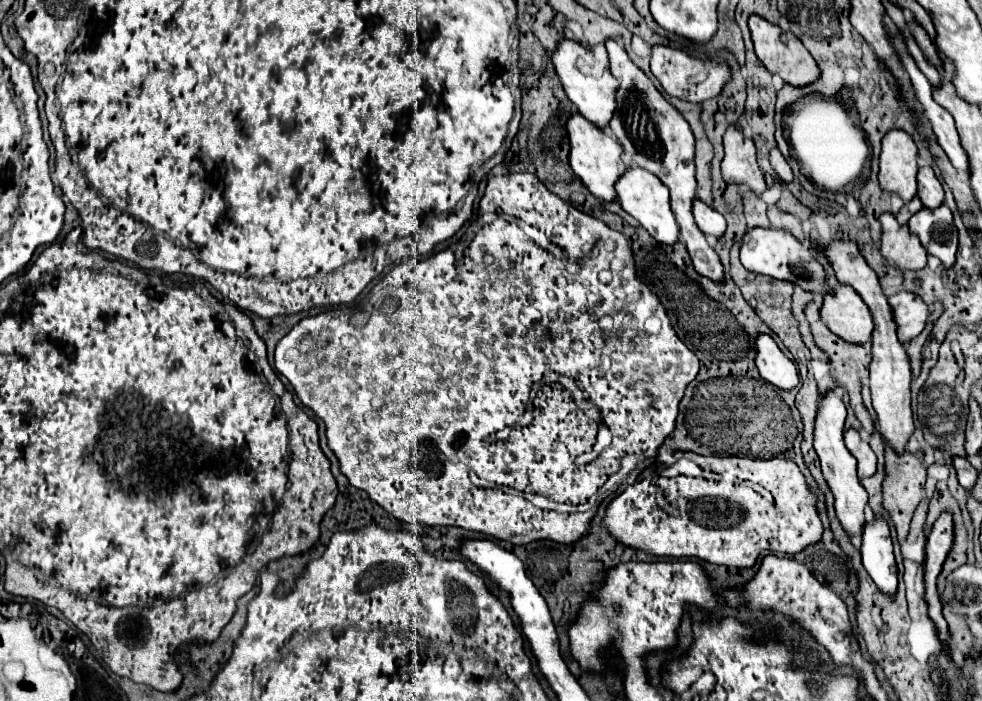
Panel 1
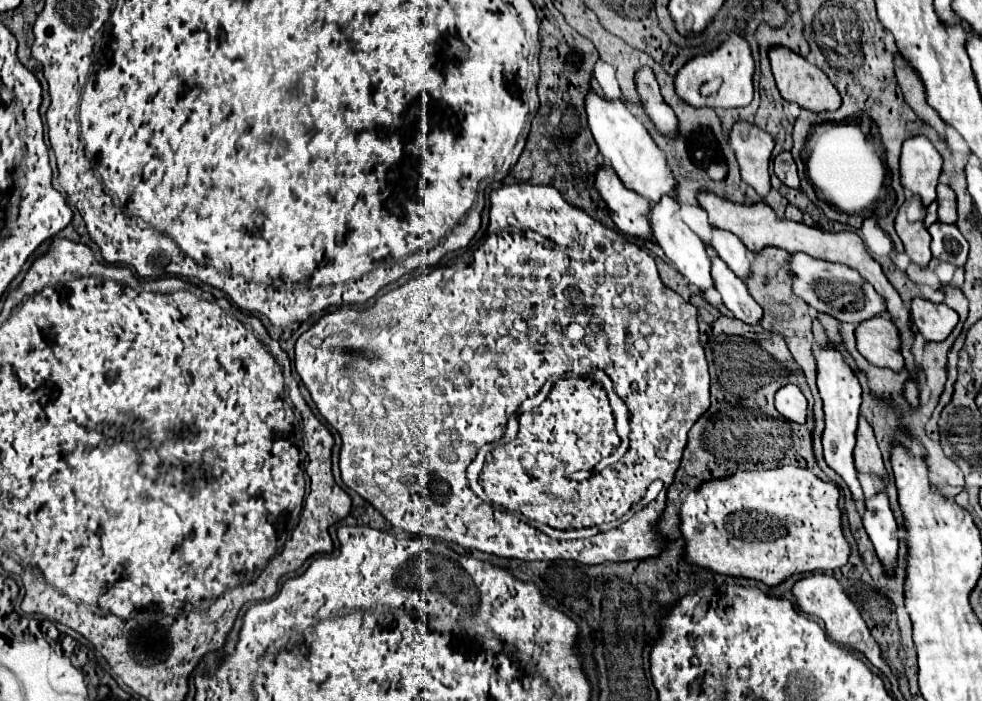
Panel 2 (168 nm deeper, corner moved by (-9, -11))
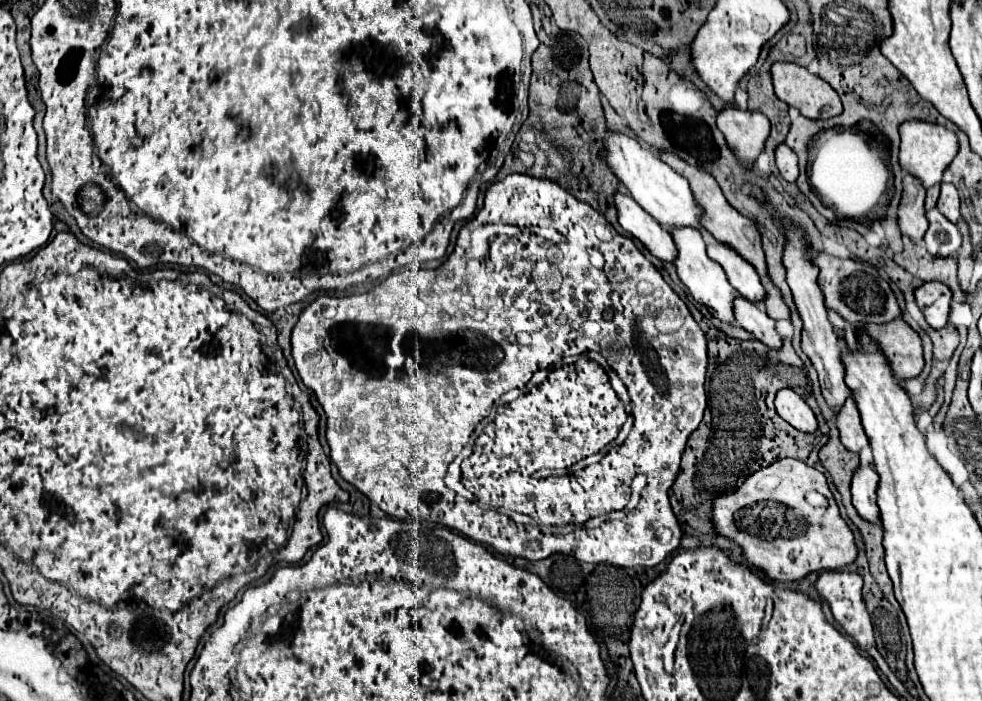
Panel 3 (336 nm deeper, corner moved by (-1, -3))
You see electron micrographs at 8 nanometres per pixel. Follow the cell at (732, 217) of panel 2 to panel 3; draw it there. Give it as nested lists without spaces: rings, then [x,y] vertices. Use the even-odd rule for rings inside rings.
[[[663,153],[661,159],[663,159],[669,167],[673,167],[681,177],[685,177],[685,179],[689,181],[691,191],[693,191],[697,203],[701,203],[701,207],[705,207],[705,229],[707,229],[717,241],[731,245],[739,255],[743,255],[743,257],[757,269],[757,273],[761,275],[761,282],[768,294],[767,297],[769,297],[767,303],[765,303],[765,305],[767,305],[767,315],[769,315],[771,319],[789,319],[789,315],[787,315],[789,311],[787,311],[787,305],[783,303],[781,293],[779,293],[775,287],[771,287],[771,283],[769,283],[769,279],[767,279],[767,266],[762,249],[761,233],[759,233],[757,223],[753,223],[751,219],[743,217],[735,207],[731,207],[731,203],[725,199],[725,195],[721,193],[721,189],[717,187],[717,181],[715,181],[707,171],[701,171],[701,169],[697,169],[697,167],[691,167],[691,165],[687,165],[685,161],[681,161],[679,157],[675,157],[675,155],[671,155],[671,153]]]

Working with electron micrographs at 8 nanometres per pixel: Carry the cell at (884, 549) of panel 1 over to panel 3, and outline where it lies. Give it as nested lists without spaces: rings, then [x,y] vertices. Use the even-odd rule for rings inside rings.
[[[859,467],[853,483],[853,507],[861,515],[861,519],[869,523],[879,523],[879,511],[877,511],[877,479],[879,475],[871,467]]]

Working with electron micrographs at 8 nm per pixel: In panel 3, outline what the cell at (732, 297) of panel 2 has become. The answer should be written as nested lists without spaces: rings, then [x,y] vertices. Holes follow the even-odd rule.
[[[737,295],[733,299],[733,315],[735,323],[739,323],[745,331],[749,331],[755,339],[763,341],[773,349],[781,347],[781,337],[775,333],[775,321],[763,309]]]

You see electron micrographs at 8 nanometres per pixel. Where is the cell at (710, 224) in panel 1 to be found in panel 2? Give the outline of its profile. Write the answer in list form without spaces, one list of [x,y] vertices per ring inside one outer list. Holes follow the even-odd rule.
[[[713,231],[711,245],[739,279],[747,279],[751,275],[751,261],[747,259],[747,251],[741,239],[729,235],[729,231]]]

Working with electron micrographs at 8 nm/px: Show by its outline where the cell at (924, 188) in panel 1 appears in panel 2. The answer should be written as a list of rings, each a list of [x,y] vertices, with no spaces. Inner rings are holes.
[[[949,185],[937,187],[937,203],[939,203],[939,221],[955,223],[957,221],[957,195]]]

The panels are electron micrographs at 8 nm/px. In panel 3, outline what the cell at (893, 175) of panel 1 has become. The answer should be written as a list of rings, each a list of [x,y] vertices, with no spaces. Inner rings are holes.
[[[905,121],[899,127],[901,133],[901,151],[899,151],[899,165],[915,179],[921,181],[925,189],[941,183],[945,167],[957,155],[957,137],[953,131],[927,123],[927,121]]]

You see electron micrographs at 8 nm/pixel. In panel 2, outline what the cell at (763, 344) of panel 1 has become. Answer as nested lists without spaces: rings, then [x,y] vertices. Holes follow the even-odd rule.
[[[785,385],[777,391],[775,407],[791,423],[803,425],[807,421],[807,399],[795,385]]]

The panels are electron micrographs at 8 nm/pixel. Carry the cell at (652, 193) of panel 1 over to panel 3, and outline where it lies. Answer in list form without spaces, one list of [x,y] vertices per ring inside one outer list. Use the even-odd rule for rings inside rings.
[[[673,227],[673,231],[669,231],[675,245],[677,245],[677,257],[675,257],[675,267],[677,267],[677,275],[681,279],[681,283],[689,289],[689,293],[695,297],[697,303],[705,305],[715,317],[719,317],[721,321],[733,321],[733,299],[737,295],[737,291],[729,285],[729,281],[725,279],[725,273],[721,271],[719,263],[713,263],[705,251],[705,241],[701,231],[693,231],[693,227]]]

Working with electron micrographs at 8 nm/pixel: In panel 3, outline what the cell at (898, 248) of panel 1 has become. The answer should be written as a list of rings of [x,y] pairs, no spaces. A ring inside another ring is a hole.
[[[903,177],[903,195],[901,203],[897,209],[897,225],[903,235],[907,235],[913,243],[921,241],[925,231],[927,231],[927,217],[923,209],[923,199],[925,199],[925,189],[923,185],[911,177]]]

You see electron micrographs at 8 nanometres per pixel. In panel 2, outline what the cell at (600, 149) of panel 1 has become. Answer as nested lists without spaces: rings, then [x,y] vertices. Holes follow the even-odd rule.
[[[603,167],[603,171],[597,173],[597,189],[601,197],[607,201],[611,219],[625,235],[639,237],[645,241],[655,241],[649,223],[651,203],[645,197],[629,191],[617,179],[617,175],[613,175],[611,167]]]

